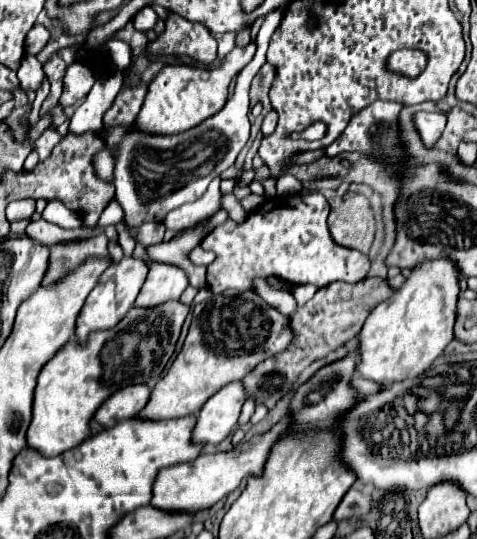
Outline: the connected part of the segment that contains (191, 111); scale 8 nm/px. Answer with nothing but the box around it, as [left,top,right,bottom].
[132,43,256,135]

